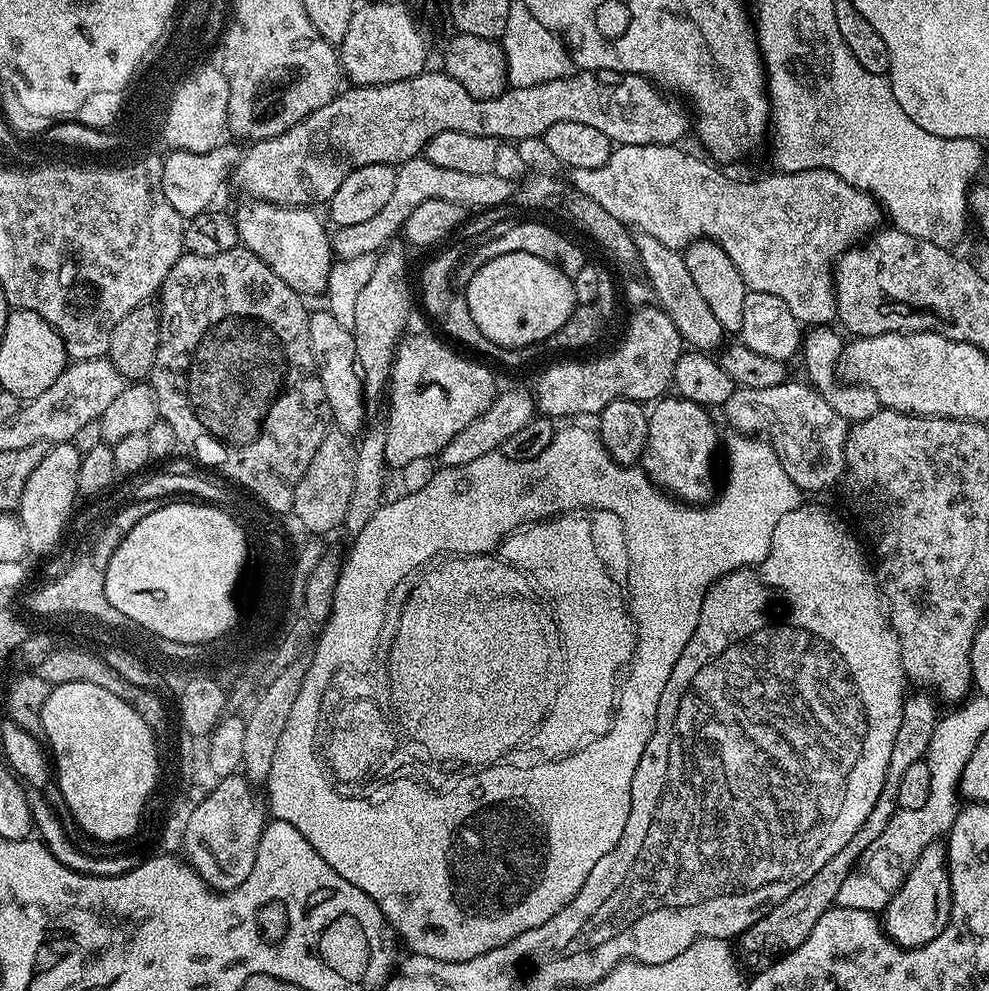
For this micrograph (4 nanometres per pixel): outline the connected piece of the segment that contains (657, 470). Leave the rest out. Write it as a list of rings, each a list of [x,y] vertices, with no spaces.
[[[679,394],[661,396],[648,412],[648,437],[642,457],[644,472],[657,488],[686,504],[706,504],[718,488],[718,480],[712,477],[712,459],[716,447],[719,444],[721,447],[722,436],[720,440],[712,416],[709,409],[683,400]]]

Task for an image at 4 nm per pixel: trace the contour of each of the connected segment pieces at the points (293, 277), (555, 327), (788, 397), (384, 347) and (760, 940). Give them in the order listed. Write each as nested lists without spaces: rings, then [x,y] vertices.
[[[269,200],[243,201],[234,211],[236,229],[240,235],[240,244],[249,248],[286,286],[290,286],[305,298],[321,295],[328,285],[330,272],[334,263],[334,253],[330,232],[324,229],[324,224],[315,216],[308,206],[289,206],[287,204],[272,204]]]
[[[504,254],[486,262],[469,278],[466,289],[468,309],[478,330],[503,348],[543,345],[566,326],[577,306],[573,277],[530,254]]]
[[[794,378],[787,383],[771,386],[765,389],[748,389],[737,387],[735,392],[722,406],[722,413],[733,424],[735,431],[740,434],[751,434],[759,439],[767,440],[769,446],[778,454],[786,474],[790,474],[790,482],[800,488],[801,493],[824,492],[841,483],[844,479],[846,465],[844,451],[850,431],[849,421],[842,418],[842,414],[834,411],[834,406],[826,402],[821,392],[817,392],[811,383],[799,384]]]
[[[389,246],[375,257],[370,280],[359,291],[355,301],[352,337],[356,347],[356,365],[360,367],[360,381],[364,387],[364,399],[369,405],[385,399],[386,387],[392,375],[392,358],[396,345],[405,335],[408,315],[412,312],[412,292],[408,289],[408,260],[404,252]]]
[[[916,690],[913,696],[912,693],[905,695],[902,706],[902,722],[898,722],[898,734],[894,738],[894,747],[890,750],[886,779],[882,784],[881,793],[878,794],[878,800],[874,802],[874,807],[870,810],[869,817],[862,822],[857,833],[846,842],[846,845],[842,846],[842,849],[838,850],[837,854],[834,854],[834,857],[830,858],[830,861],[826,862],[825,866],[822,866],[809,881],[802,883],[796,890],[792,890],[789,897],[784,898],[754,926],[748,927],[743,932],[738,938],[738,946],[740,944],[746,955],[752,956],[772,950],[785,952],[796,949],[808,940],[811,930],[814,930],[814,926],[817,925],[822,915],[837,903],[843,882],[856,864],[863,859],[864,853],[872,848],[874,842],[882,836],[890,818],[898,811],[896,802],[899,782],[901,782],[904,771],[914,762],[927,757],[930,738],[934,736],[934,726],[940,721],[942,715],[941,709],[936,709],[935,703],[937,704],[937,701],[924,690]]]

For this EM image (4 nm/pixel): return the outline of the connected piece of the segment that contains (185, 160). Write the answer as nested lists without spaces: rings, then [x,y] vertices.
[[[221,142],[217,148],[202,154],[193,152],[169,151],[162,159],[162,194],[166,194],[166,202],[178,210],[185,218],[191,218],[209,211],[224,183],[229,183],[240,162],[242,148],[239,143]]]

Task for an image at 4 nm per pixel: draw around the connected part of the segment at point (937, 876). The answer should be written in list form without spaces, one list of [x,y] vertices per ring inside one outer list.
[[[934,842],[918,854],[918,862],[906,874],[899,892],[890,898],[888,907],[882,913],[884,931],[899,948],[921,948],[938,934],[948,924],[952,913],[952,887],[948,877],[948,849],[943,843]]]

